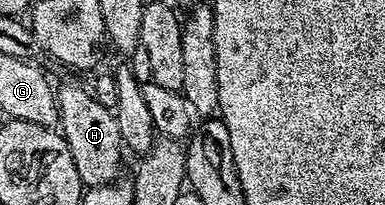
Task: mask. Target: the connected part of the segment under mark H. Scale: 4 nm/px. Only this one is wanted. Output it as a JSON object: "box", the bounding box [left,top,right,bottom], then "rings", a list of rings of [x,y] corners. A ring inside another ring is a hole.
{"box":[57,82,125,187],"rings":[[[67,82],[57,90],[59,99],[59,126],[63,139],[69,144],[73,164],[77,164],[77,176],[84,187],[109,184],[120,177],[119,165],[123,162],[125,147],[117,120],[110,105],[102,106],[89,91],[75,82]]]}

